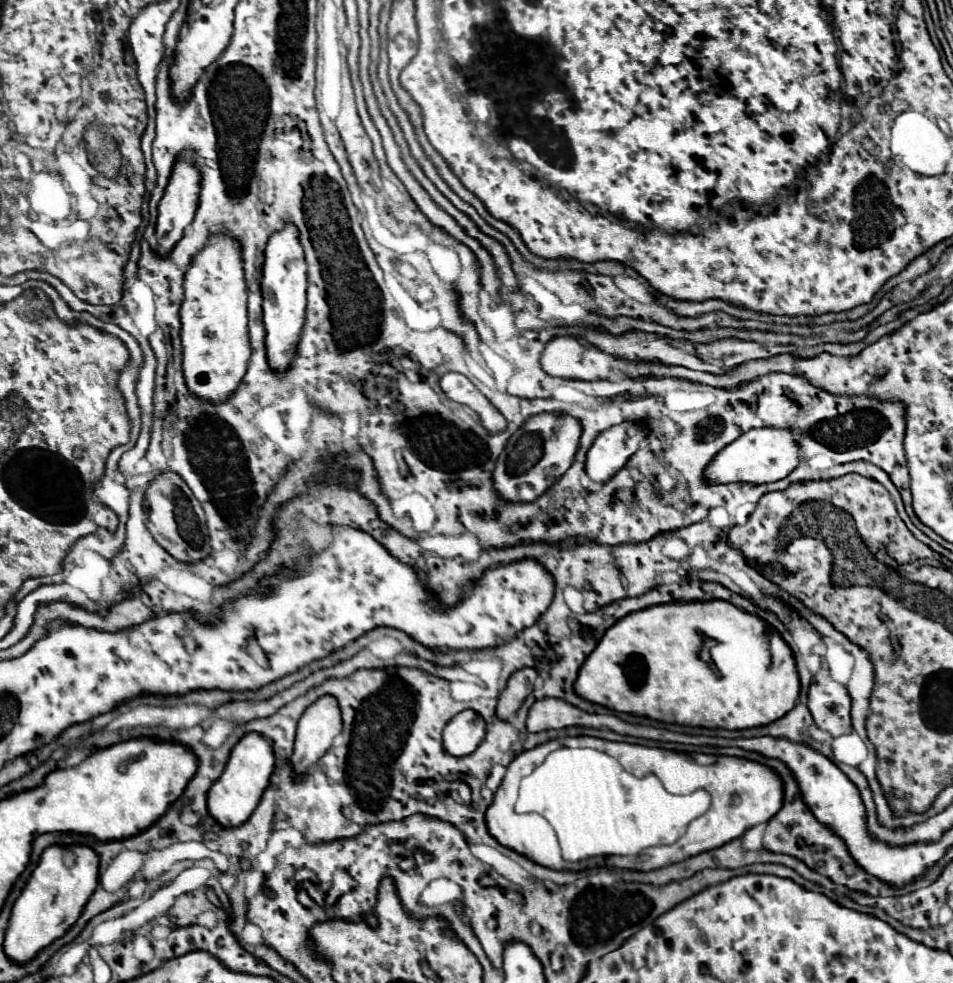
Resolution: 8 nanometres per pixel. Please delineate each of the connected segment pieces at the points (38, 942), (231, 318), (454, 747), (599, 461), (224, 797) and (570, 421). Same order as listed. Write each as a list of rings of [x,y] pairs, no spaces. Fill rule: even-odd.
[[[53,845],[43,851],[37,869],[31,873],[29,883],[21,891],[11,911],[3,943],[5,955],[11,959],[11,963],[15,965],[29,963],[43,947],[63,937],[71,929],[71,925],[75,925],[89,897],[97,889],[99,883],[97,867],[99,859],[95,851],[91,851],[89,847],[75,845],[71,849],[63,849]]]
[[[217,235],[213,245],[207,245],[195,255],[189,271],[185,273],[185,301],[181,307],[181,343],[183,343],[183,377],[189,393],[209,403],[227,401],[245,377],[247,363],[251,357],[249,335],[247,335],[247,287],[243,279],[243,263],[239,245]]]
[[[461,711],[443,729],[443,749],[451,757],[471,755],[485,737],[485,721],[475,711]]]
[[[621,423],[603,431],[587,451],[587,477],[597,485],[607,483],[639,449],[645,435],[647,429],[639,423]]]
[[[257,733],[245,735],[233,747],[223,775],[211,785],[211,789],[207,793],[209,815],[221,827],[227,827],[227,829],[243,825],[249,819],[249,815],[255,811],[265,787],[269,785],[269,775],[273,771],[273,763],[275,763],[275,759],[273,759],[271,743],[267,739],[261,739],[261,735],[257,735]]]
[[[541,413],[517,429],[493,469],[493,489],[507,503],[533,503],[539,499],[573,463],[581,437],[581,425],[569,415]]]

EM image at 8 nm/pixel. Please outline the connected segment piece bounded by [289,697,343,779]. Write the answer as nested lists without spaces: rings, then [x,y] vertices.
[[[333,697],[317,699],[317,703],[303,713],[297,727],[293,755],[289,759],[297,779],[303,779],[309,773],[309,767],[313,767],[325,755],[341,729],[341,713]]]

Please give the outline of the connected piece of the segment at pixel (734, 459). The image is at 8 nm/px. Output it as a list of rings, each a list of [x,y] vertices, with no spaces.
[[[753,429],[743,433],[739,439],[721,449],[713,461],[705,467],[703,479],[709,485],[729,485],[729,483],[749,483],[749,485],[765,485],[775,483],[787,477],[799,465],[797,443],[793,443],[793,433],[785,429]]]

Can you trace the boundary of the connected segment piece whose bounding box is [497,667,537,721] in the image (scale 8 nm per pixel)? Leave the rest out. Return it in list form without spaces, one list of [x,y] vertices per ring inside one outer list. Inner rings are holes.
[[[529,667],[521,669],[521,671],[517,671],[517,673],[513,673],[509,677],[507,687],[499,695],[497,719],[509,721],[517,713],[517,709],[523,705],[527,695],[531,695],[535,679],[537,679],[537,673],[533,669],[529,669]]]

